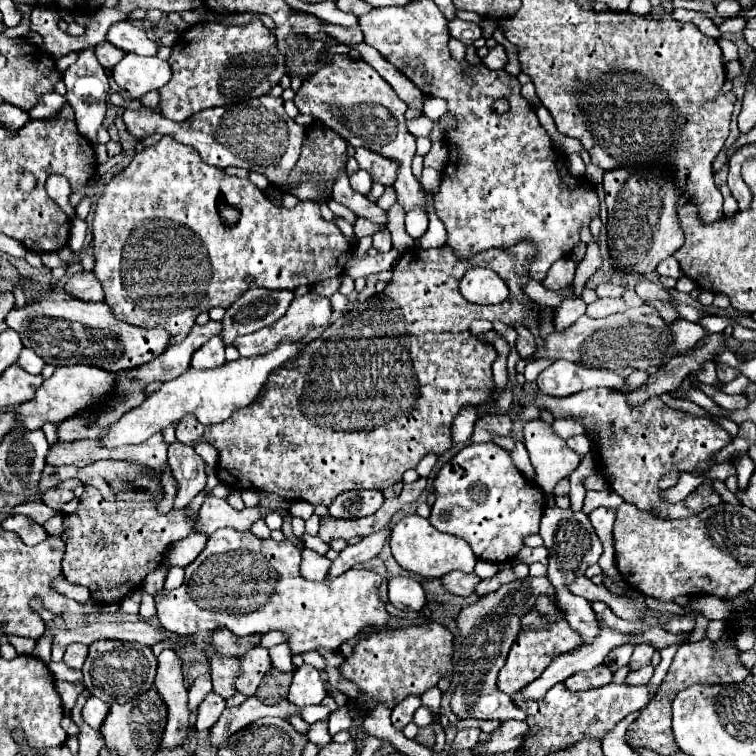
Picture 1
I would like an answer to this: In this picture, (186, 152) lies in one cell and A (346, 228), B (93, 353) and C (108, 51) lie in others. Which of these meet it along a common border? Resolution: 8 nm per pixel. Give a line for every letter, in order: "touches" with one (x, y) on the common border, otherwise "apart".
A: touches (343, 235)
B: touches (135, 324)
C: apart

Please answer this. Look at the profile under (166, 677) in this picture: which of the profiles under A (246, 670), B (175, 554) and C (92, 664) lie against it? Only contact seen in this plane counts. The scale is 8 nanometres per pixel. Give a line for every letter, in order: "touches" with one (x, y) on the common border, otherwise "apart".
A: apart
B: apart
C: touches (156, 672)

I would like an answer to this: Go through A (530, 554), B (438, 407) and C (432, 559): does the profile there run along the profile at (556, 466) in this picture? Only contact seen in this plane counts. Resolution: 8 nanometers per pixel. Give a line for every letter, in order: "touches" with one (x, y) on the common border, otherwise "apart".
A: apart
B: apart
C: apart

